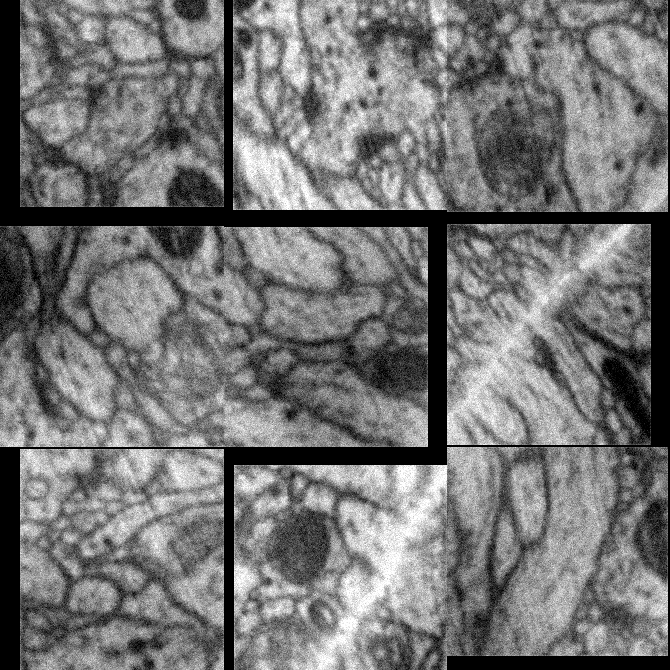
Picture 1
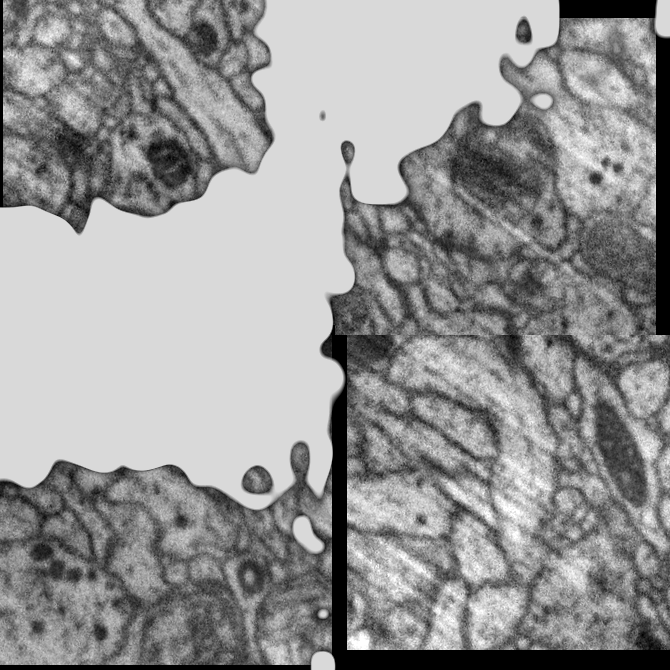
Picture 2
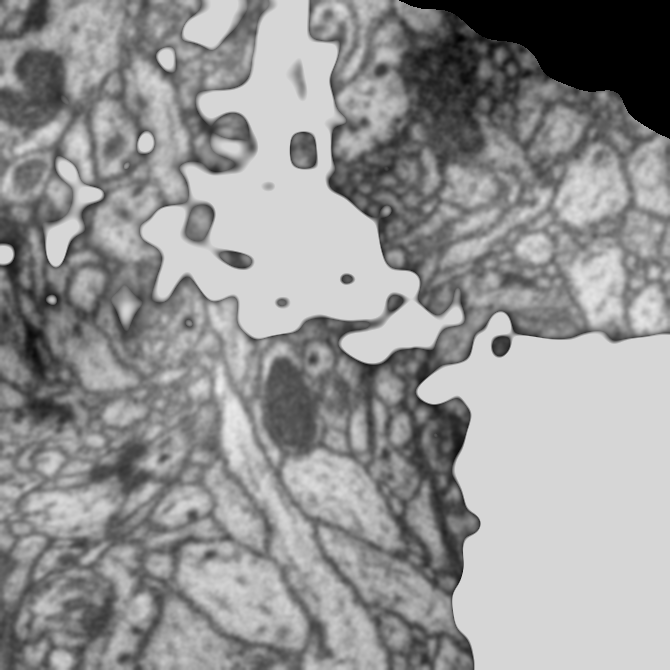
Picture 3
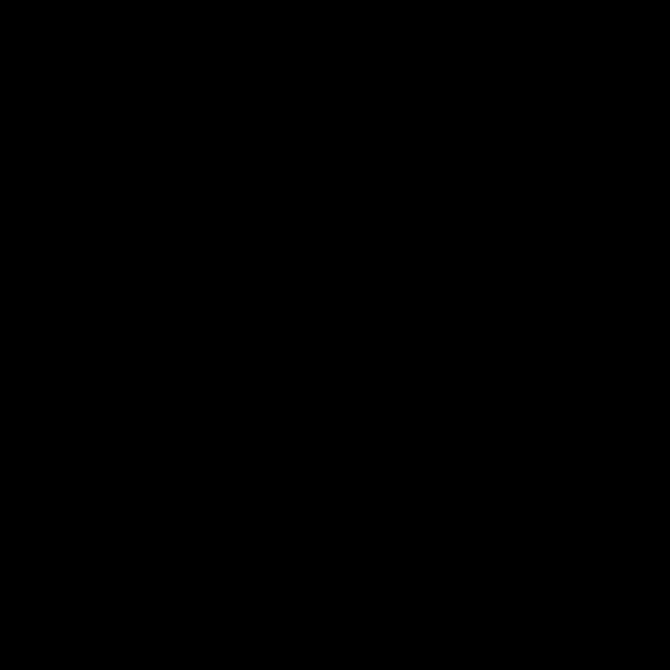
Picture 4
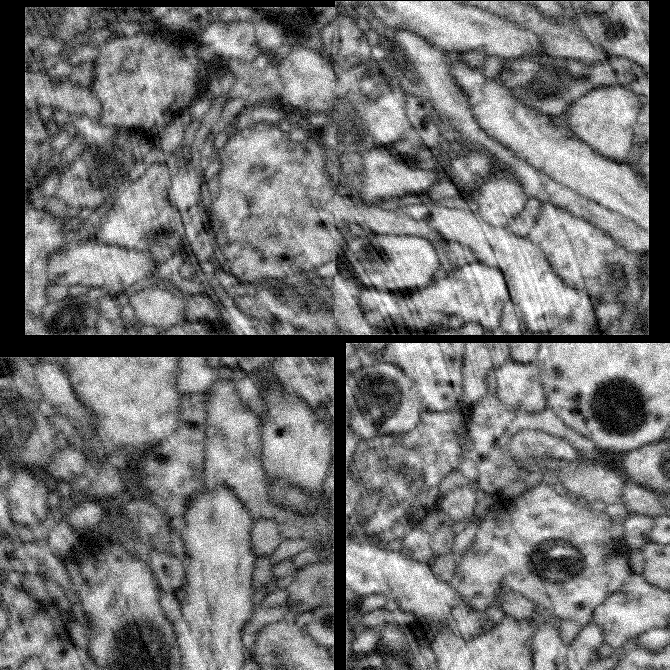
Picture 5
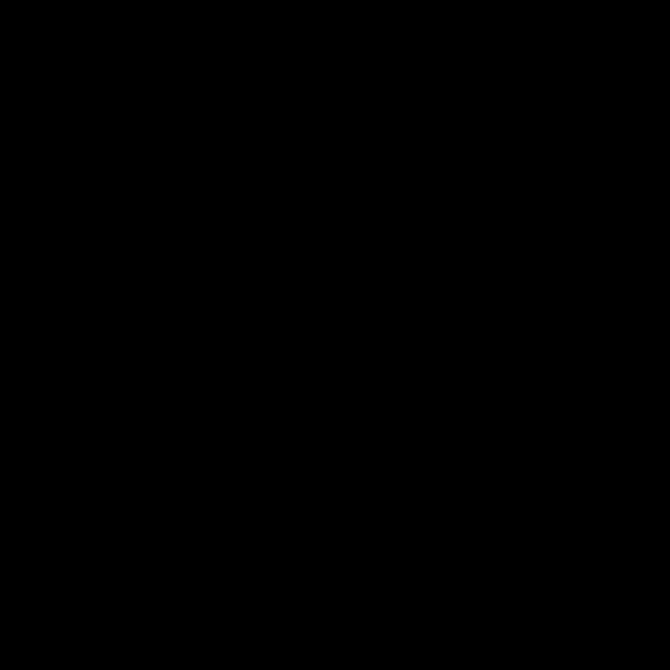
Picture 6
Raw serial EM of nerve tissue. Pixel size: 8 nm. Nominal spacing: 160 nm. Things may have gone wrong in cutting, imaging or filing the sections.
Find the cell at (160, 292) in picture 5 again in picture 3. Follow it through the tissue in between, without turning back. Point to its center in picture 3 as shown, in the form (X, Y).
(648, 312)

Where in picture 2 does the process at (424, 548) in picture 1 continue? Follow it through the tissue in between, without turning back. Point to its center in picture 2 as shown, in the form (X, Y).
(391, 572)

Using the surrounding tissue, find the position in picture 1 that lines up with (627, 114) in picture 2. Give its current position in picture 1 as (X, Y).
(642, 79)

